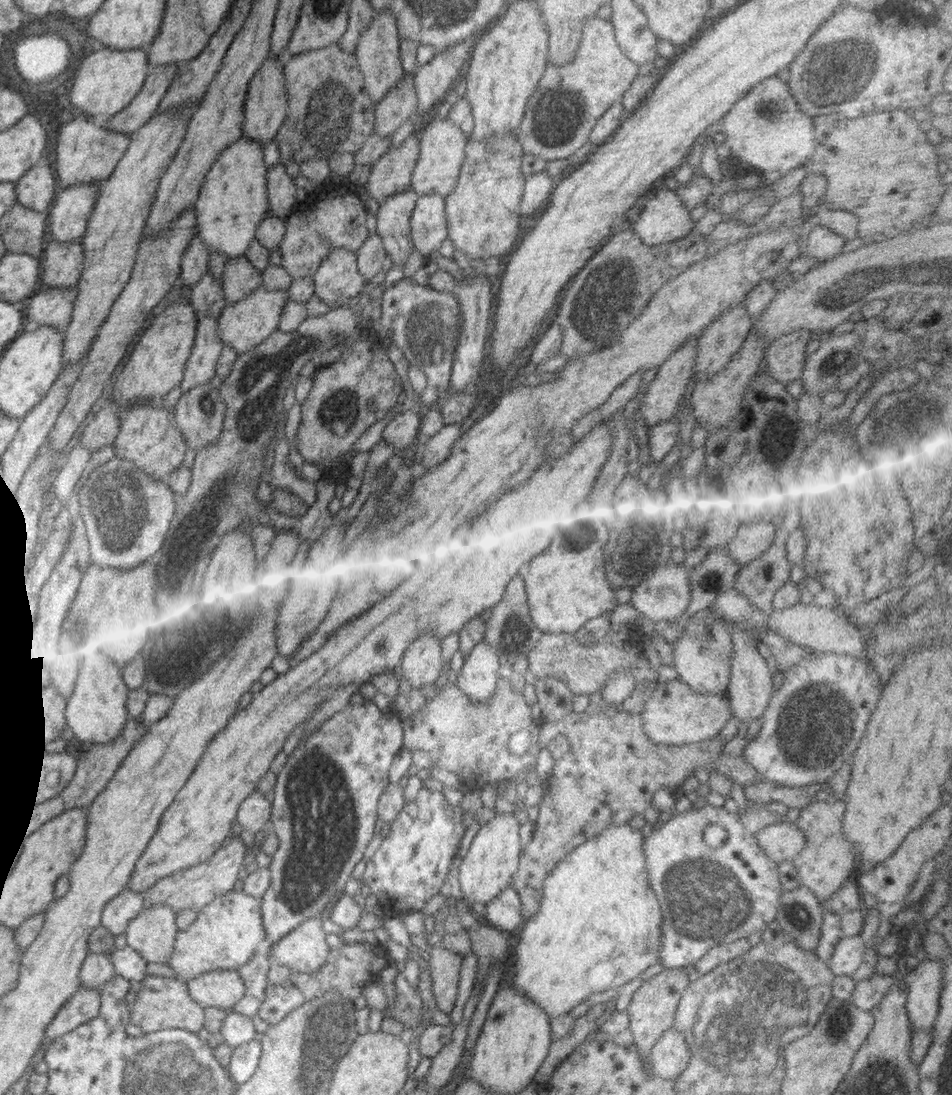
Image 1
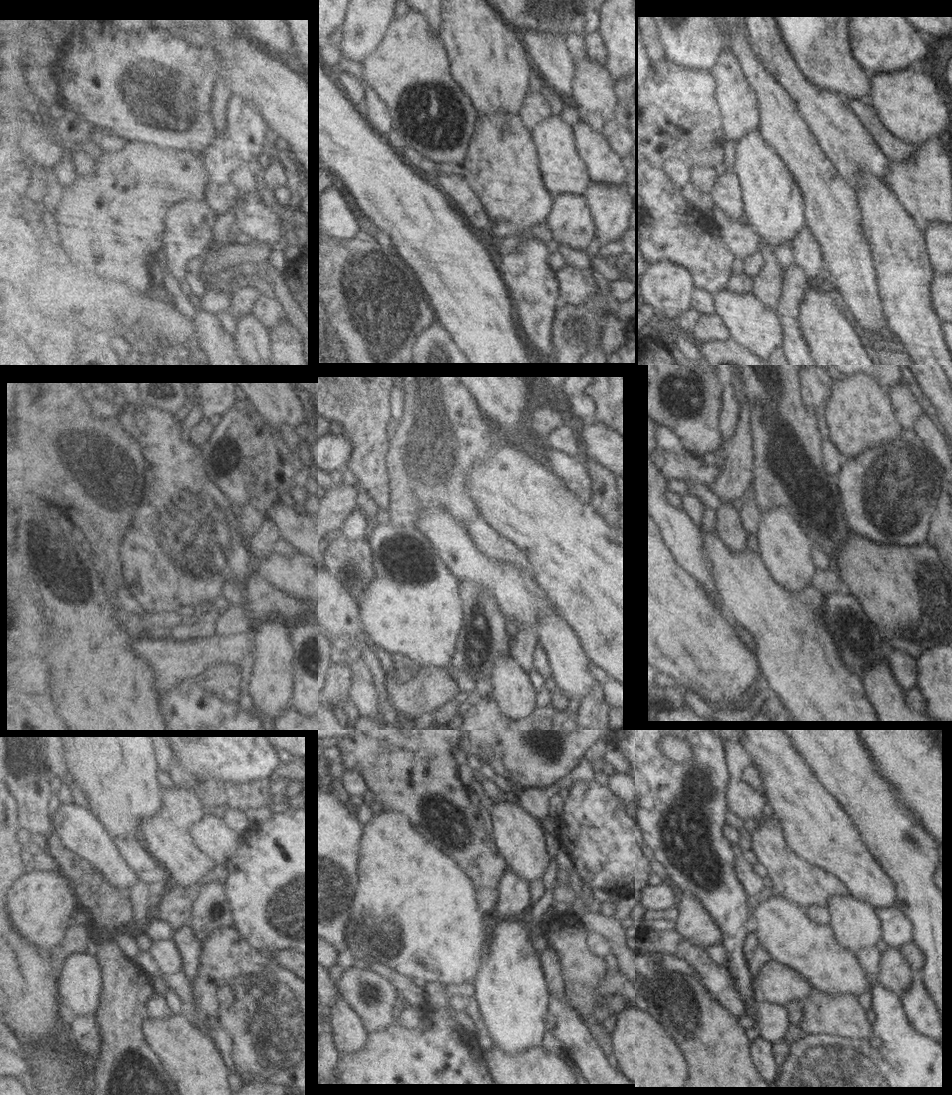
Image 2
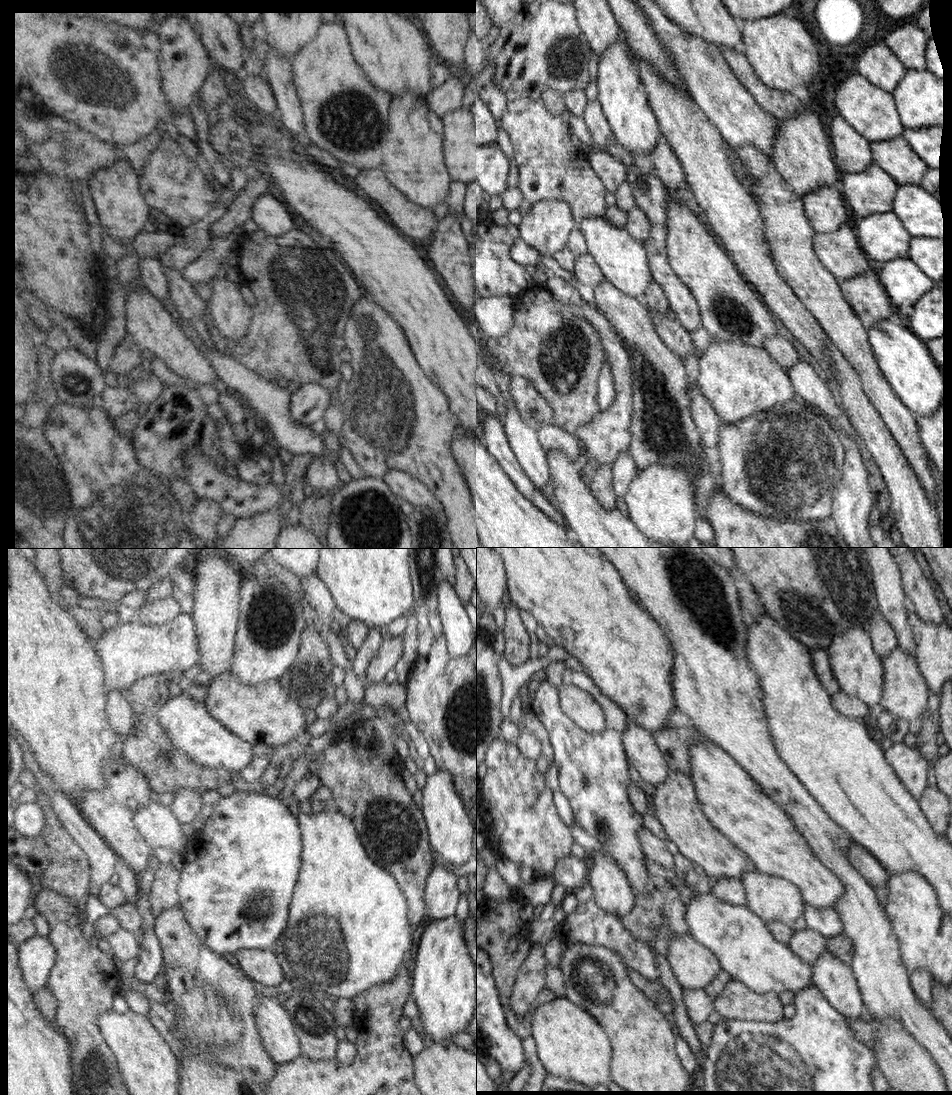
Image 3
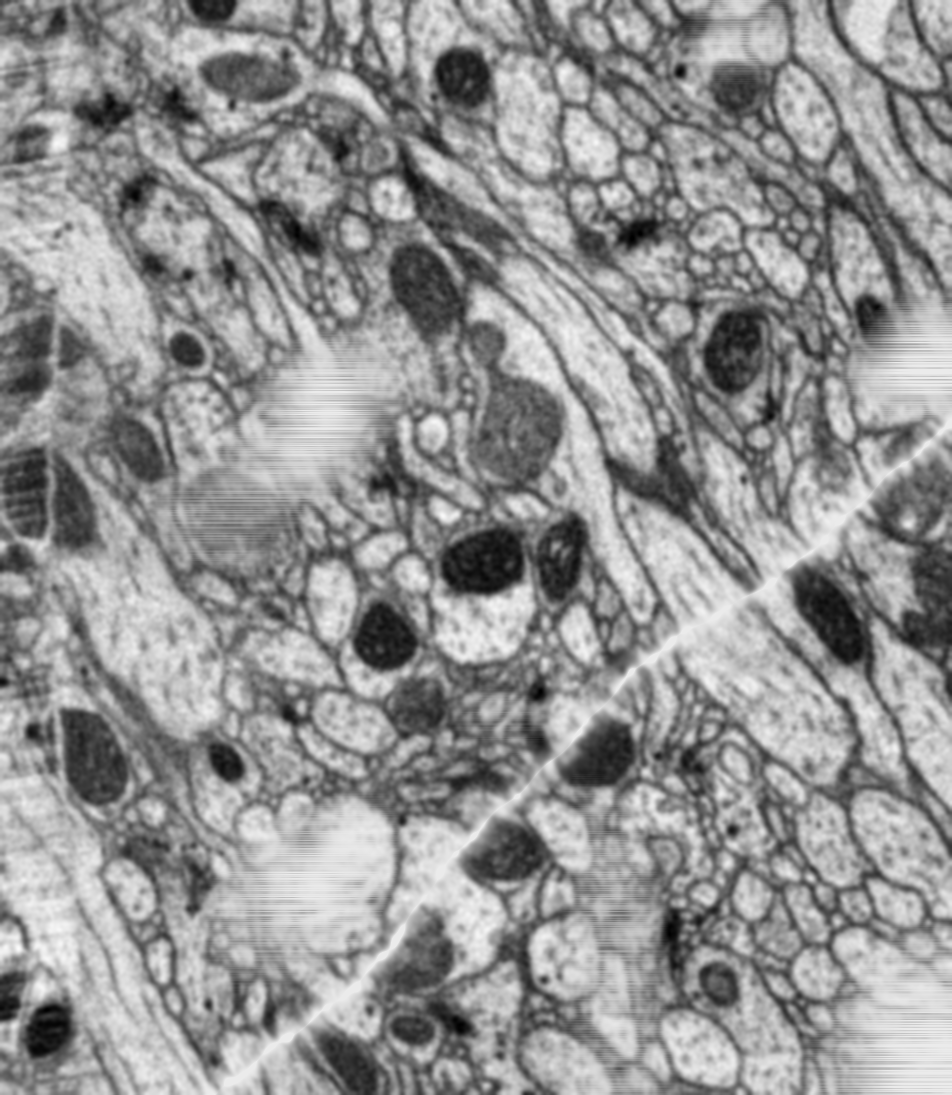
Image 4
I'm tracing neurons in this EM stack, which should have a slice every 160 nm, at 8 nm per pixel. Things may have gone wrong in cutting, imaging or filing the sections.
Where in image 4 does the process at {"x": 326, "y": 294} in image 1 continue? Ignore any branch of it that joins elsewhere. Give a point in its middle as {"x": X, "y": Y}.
{"x": 718, "y": 233}

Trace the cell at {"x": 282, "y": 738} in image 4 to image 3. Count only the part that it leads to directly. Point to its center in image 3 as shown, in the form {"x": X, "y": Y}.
{"x": 146, "y": 749}

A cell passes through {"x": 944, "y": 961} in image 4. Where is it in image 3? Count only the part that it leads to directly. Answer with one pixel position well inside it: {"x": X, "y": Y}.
{"x": 833, "y": 979}

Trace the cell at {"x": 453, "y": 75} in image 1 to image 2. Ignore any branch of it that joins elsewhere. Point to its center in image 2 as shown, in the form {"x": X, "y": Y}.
{"x": 549, "y": 53}

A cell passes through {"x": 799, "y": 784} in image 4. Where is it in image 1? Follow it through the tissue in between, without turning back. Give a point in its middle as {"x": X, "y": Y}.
{"x": 256, "y": 812}

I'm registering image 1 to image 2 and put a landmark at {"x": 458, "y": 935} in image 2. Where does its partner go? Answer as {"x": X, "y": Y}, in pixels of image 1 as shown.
{"x": 561, "y": 944}

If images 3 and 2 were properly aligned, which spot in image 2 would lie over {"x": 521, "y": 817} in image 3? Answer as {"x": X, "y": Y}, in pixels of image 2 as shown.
{"x": 613, "y": 837}

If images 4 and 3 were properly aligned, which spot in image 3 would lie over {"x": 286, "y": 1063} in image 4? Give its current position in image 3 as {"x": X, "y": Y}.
{"x": 194, "y": 1045}

